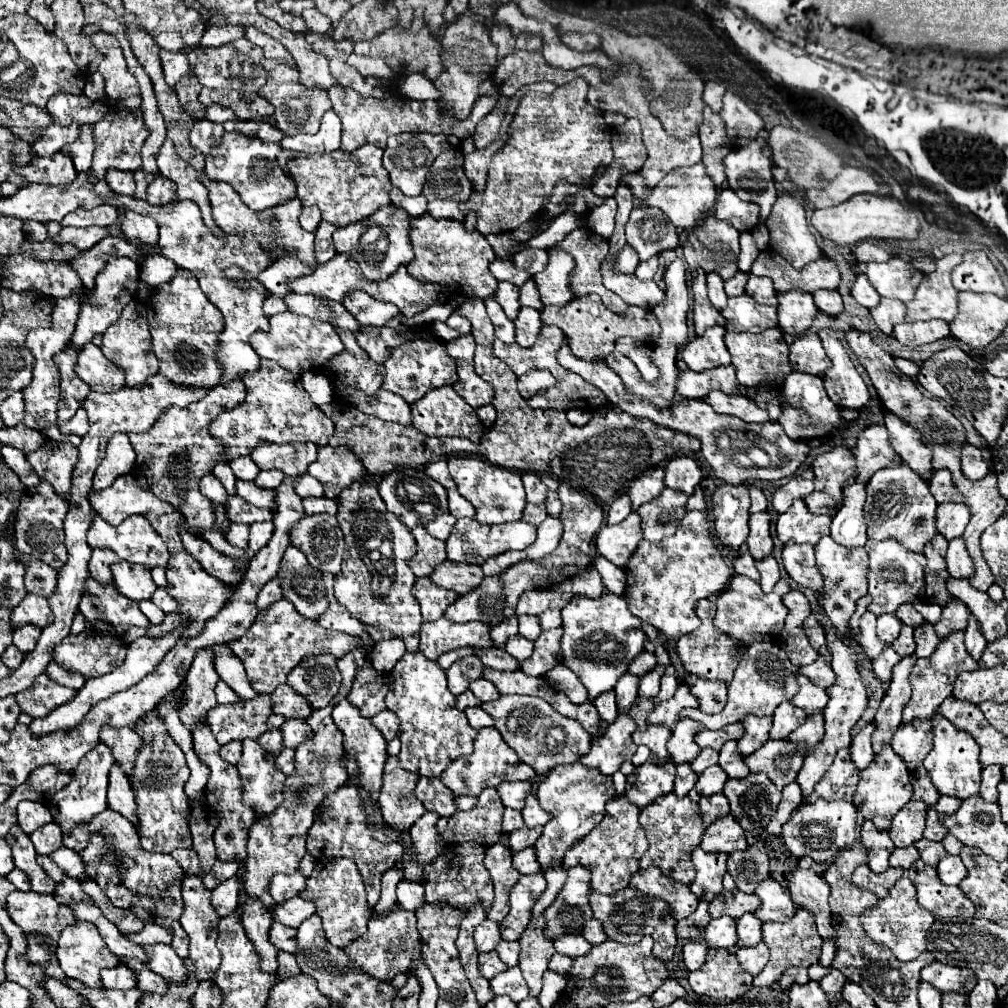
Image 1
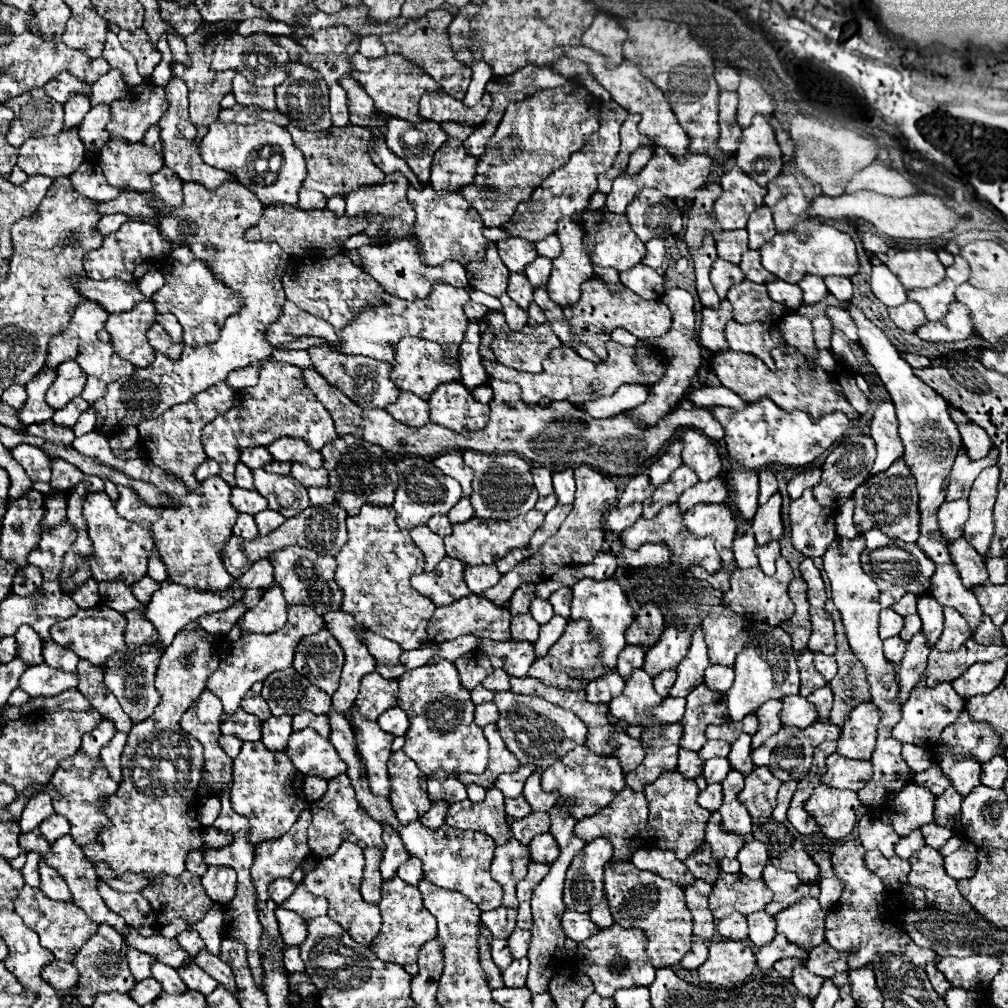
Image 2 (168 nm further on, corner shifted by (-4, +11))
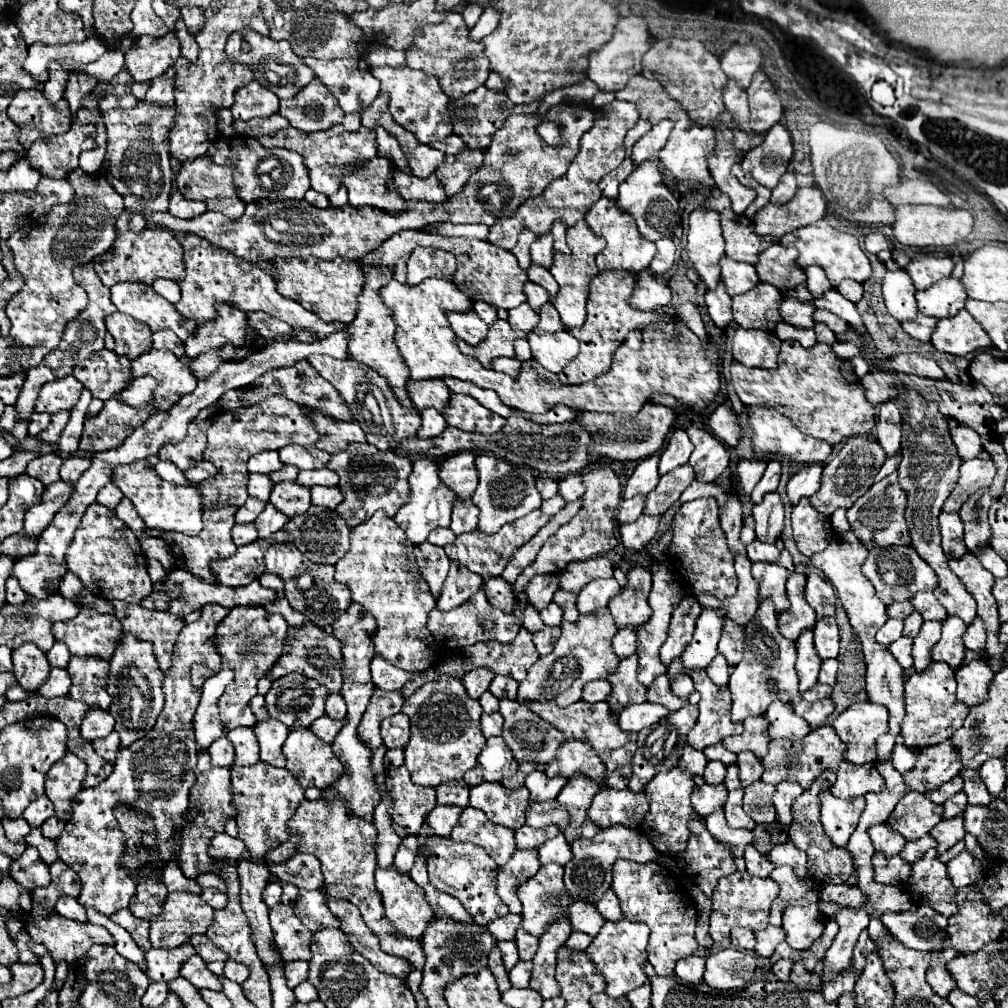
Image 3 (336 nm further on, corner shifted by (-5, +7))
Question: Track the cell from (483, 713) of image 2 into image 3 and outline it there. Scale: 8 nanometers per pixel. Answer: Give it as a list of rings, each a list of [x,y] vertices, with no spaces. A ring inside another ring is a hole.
[[[495,712],[495,714],[483,714],[481,716],[481,730],[483,730],[485,738],[501,736],[501,728],[503,728],[503,718],[501,718],[499,712]]]

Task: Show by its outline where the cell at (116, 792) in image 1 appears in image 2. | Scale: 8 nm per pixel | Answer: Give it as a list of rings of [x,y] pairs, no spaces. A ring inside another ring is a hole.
[[[116,732],[114,738],[100,750],[100,760],[104,762],[104,766],[110,772],[110,778],[114,782],[122,780],[122,770],[120,770],[120,756],[122,756],[122,748],[126,744],[126,734],[124,732]]]

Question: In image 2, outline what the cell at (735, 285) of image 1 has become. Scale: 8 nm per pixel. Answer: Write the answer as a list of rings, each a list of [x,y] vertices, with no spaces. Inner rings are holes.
[[[748,250],[742,256],[740,268],[746,272],[746,278],[756,282],[756,284],[766,284],[772,280],[772,274],[766,272],[766,268],[760,262],[760,252],[758,250]]]

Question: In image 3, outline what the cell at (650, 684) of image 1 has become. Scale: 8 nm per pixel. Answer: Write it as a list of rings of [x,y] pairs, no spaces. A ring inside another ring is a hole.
[[[685,596],[681,604],[675,608],[669,626],[669,636],[661,646],[661,662],[665,666],[677,660],[687,648],[687,644],[691,642],[691,636],[695,632],[695,620],[699,618],[699,614],[701,614],[701,606],[693,596]]]

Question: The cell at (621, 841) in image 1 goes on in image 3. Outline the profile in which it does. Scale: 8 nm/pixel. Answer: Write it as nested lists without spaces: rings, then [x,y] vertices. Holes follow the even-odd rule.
[[[603,788],[593,798],[593,804],[589,806],[587,816],[599,828],[623,824],[627,828],[639,830],[645,814],[647,814],[647,808],[649,808],[649,802],[647,802],[645,792],[635,794],[629,788],[625,788],[625,790]]]

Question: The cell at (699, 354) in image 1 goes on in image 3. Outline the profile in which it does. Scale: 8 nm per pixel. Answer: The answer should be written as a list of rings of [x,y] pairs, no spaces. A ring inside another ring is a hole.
[[[719,284],[713,292],[705,294],[705,304],[709,308],[709,316],[719,330],[725,330],[733,322],[731,314],[731,298],[727,296],[723,284]]]

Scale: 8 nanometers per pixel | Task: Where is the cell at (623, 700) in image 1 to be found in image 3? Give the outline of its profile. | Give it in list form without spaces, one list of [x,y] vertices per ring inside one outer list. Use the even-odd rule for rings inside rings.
[[[623,628],[613,638],[613,650],[615,654],[625,660],[627,656],[633,656],[637,652],[637,634],[631,628]]]

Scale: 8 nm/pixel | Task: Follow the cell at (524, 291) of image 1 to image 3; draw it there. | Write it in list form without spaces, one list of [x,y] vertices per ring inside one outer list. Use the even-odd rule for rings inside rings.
[[[549,234],[537,238],[537,242],[531,246],[531,262],[539,264],[543,268],[551,268],[553,264],[553,238]]]

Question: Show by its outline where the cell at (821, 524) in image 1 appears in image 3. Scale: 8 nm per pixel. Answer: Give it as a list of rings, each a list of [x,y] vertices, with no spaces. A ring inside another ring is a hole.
[[[803,498],[797,506],[793,506],[793,538],[803,556],[813,556],[815,552],[823,552],[833,538],[831,520],[819,514],[807,498]]]

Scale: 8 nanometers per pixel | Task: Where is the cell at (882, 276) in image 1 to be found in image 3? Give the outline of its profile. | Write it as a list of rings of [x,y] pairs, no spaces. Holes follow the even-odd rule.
[[[923,256],[917,260],[911,260],[905,270],[909,272],[909,278],[913,280],[913,286],[917,290],[925,290],[931,284],[939,282],[941,278],[951,276],[953,262],[949,256],[945,258],[935,258],[935,256]]]

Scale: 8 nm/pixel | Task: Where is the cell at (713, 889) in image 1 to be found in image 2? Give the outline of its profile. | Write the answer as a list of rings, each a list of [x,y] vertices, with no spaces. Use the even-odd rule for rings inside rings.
[[[712,812],[710,822],[706,826],[706,842],[712,846],[712,856],[716,858],[734,858],[744,846],[744,836],[726,832],[720,824],[720,812]]]

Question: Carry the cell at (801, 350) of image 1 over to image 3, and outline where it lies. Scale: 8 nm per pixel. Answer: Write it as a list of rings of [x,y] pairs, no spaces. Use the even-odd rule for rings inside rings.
[[[817,322],[815,324],[815,332],[817,332],[817,342],[825,342],[825,344],[835,344],[837,340],[835,340],[835,334],[829,330],[829,326],[827,324],[823,324],[823,322]]]

